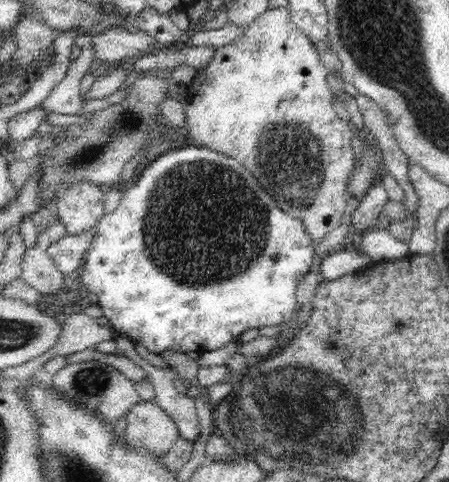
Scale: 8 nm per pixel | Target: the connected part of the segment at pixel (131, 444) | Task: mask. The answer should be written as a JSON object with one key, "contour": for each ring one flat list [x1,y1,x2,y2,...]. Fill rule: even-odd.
{"contour":[[152,401,136,404,125,416,128,448,148,452,158,459,168,454,179,439,176,425]]}

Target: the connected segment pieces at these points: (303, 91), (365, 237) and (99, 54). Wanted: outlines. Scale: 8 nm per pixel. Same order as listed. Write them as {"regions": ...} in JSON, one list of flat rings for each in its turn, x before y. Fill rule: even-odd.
{"regions":[[[278,7,274,10,266,9,260,16,257,16,242,32,240,36,230,43,225,44,223,48,216,48,212,52,212,59,187,86,186,99,188,105,186,106,186,129,184,135,192,145,200,145,201,147,208,147,223,155,239,160,244,164,244,168,248,168,264,186,264,190,272,196,272,199,277,205,282,208,288,215,300,219,304,223,304,227,308,231,308,235,317,244,319,243,326,232,334,230,340,226,340,218,344,214,344,207,347,201,351,198,351,192,348,191,348,184,350,184,350,176,354,172,354,151,352,151,352,136,347,123,338,116,334,108,334,89,330,87,326,78,330,76,331,72,327,69,327,65,322,61,319,49,308,38,308,35,300,30,290,16,289,10,284,7]],[[386,227,366,230,358,240,361,242,361,250,376,263,400,259,408,254,407,243,396,240]],[[110,25,103,30,93,38,92,45,96,48,95,60,110,65,130,57,137,59,160,47,156,37,146,31,140,29,133,32,118,25]]]}

